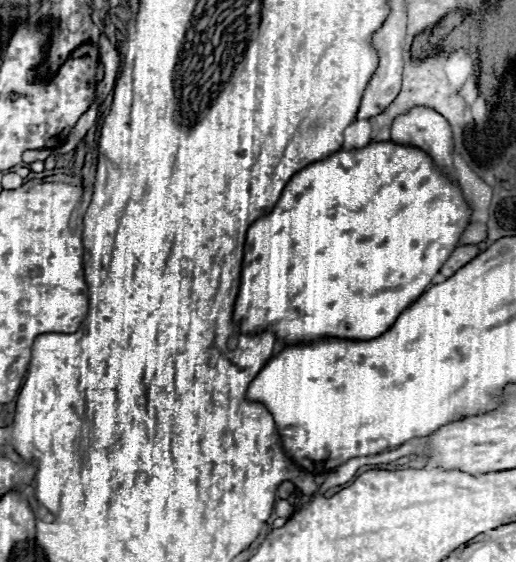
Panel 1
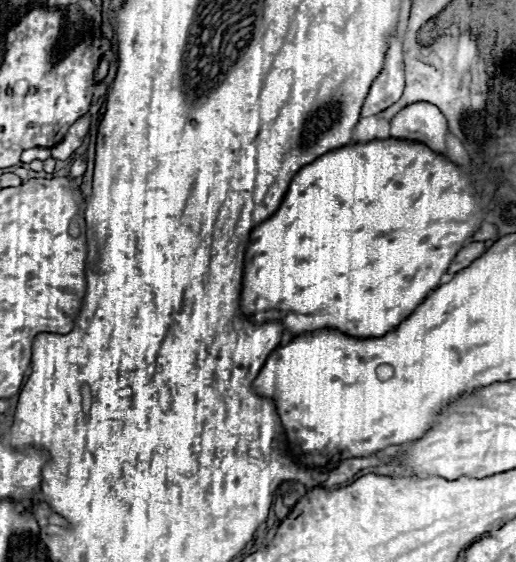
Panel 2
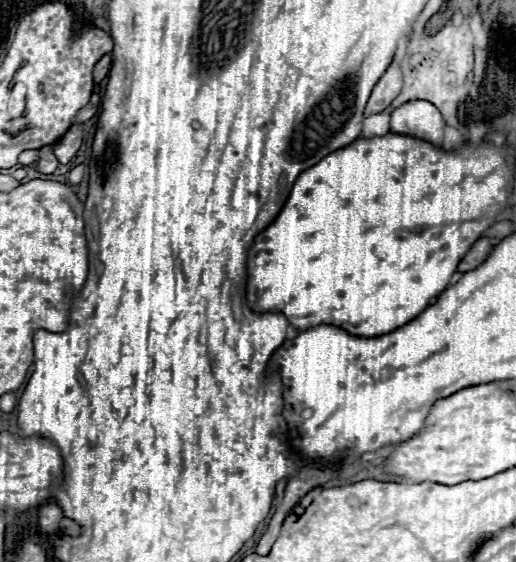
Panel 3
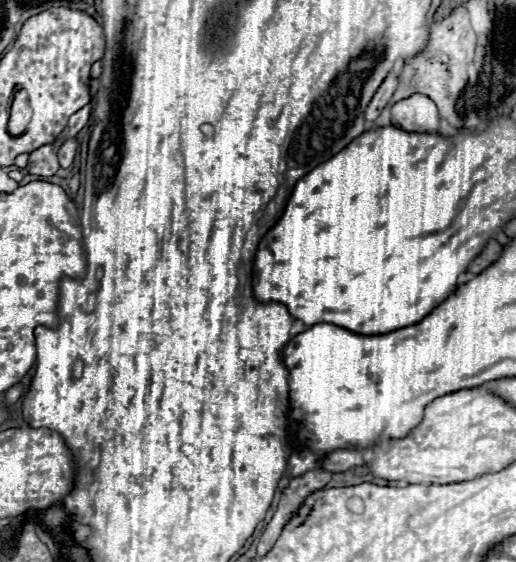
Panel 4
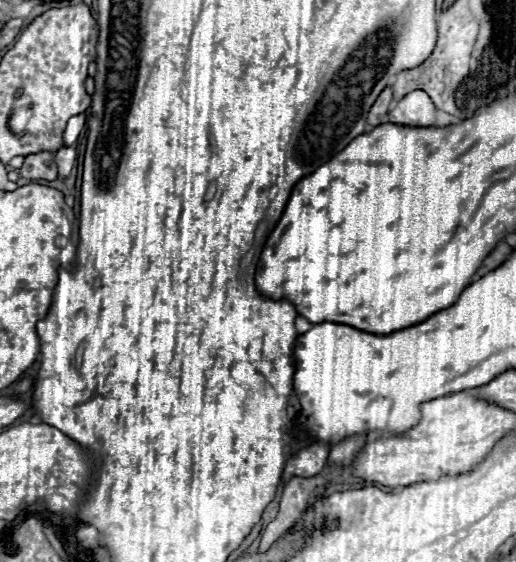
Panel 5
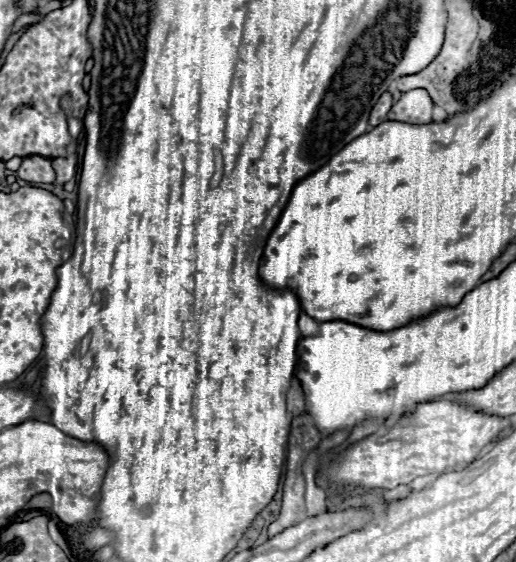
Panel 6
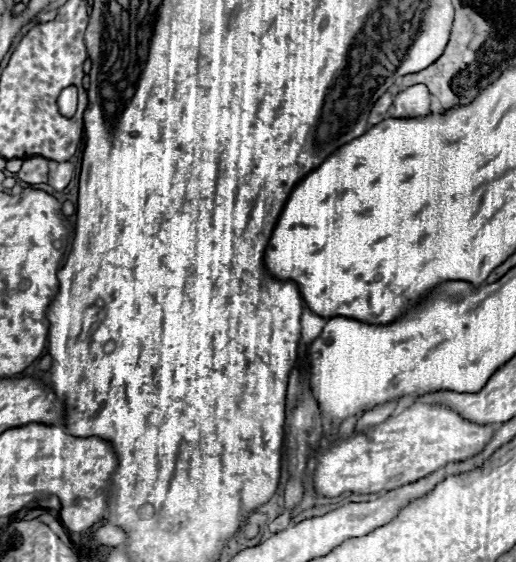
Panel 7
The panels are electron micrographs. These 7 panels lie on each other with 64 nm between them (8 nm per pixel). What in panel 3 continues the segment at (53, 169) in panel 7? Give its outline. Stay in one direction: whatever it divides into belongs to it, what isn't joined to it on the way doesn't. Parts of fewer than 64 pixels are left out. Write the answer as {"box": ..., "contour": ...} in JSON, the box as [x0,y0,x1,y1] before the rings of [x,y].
{"box":[54,126,82,164],"contour":[[[72,126],[72,128],[60,138],[60,142],[58,142],[56,148],[54,148],[54,154],[56,154],[56,158],[60,160],[60,164],[68,164],[68,162],[74,158],[74,154],[78,152],[80,144],[82,144],[82,126]]]}

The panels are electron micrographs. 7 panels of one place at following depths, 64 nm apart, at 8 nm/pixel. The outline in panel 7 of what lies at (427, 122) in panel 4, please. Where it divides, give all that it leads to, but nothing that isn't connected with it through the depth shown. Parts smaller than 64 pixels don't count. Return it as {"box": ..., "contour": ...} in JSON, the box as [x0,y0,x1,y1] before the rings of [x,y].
{"box":[388,84,430,118],"contour":[[[424,84],[410,86],[394,96],[392,106],[388,108],[388,116],[392,118],[414,118],[426,116],[430,112],[430,94]]]}

